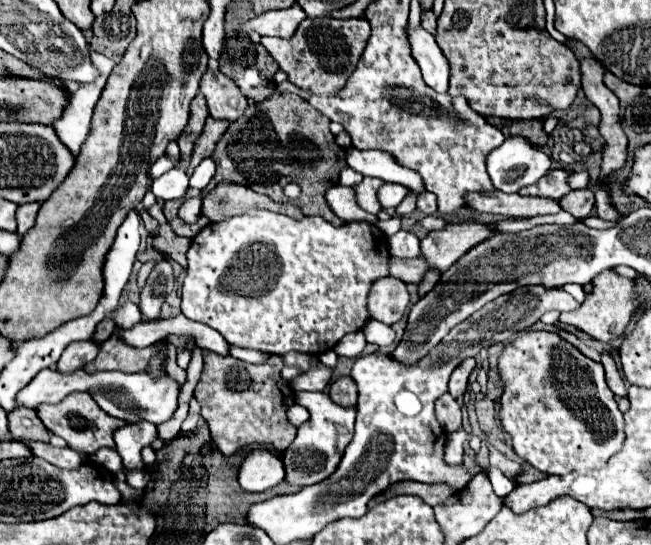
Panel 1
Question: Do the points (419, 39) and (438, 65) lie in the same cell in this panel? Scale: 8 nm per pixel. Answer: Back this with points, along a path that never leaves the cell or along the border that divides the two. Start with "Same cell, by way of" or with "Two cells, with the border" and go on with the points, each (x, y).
Same cell, by way of (430, 52)

